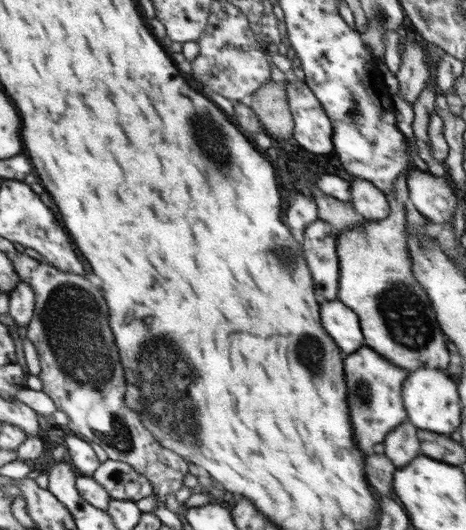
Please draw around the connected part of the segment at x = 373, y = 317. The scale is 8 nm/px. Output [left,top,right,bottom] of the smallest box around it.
[337,160,449,371]

